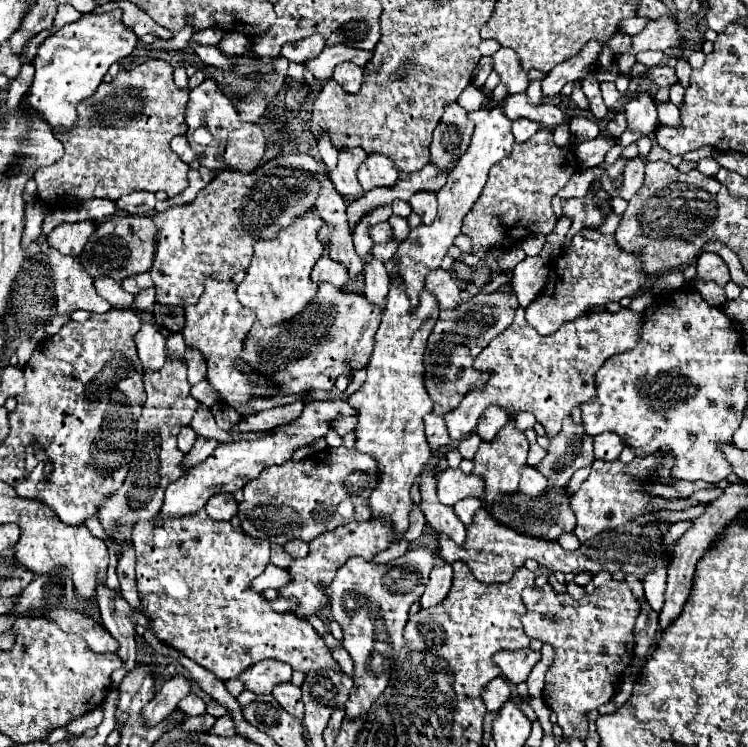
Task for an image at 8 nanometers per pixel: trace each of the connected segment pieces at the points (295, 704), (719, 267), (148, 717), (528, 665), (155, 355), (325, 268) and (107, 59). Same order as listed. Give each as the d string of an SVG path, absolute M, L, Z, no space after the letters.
M280 684L280 686L274 686L272 690L272 696L280 702L280 706L296 716L296 718L304 718L304 706L302 706L302 700L300 700L300 688L294 686L294 684Z
M704 252L698 262L698 276L702 280L712 280L716 282L718 286L724 286L726 282L730 282L730 272L728 272L728 266L724 264L724 260L718 256L718 254L710 254L710 252Z
M174 674L170 680L162 684L162 688L156 692L154 700L148 702L142 710L146 724L158 724L162 722L170 712L174 712L176 704L188 696L192 690L190 680L184 674Z
M530 648L524 650L500 650L498 654L494 654L496 666L500 668L502 676L514 684L526 682L530 670L534 668L534 664L540 660L540 652L534 652Z
M142 320L142 328L136 334L136 348L144 368L162 368L166 362L166 338L152 320Z
M322 256L316 262L314 270L312 270L312 282L316 282L316 284L330 282L330 284L340 288L340 286L344 286L348 282L348 270L346 270L344 264L334 262L328 256Z
M116 8L104 14L84 14L80 20L66 24L40 44L34 58L34 82L24 96L26 104L42 114L42 118L46 118L52 128L62 126L70 130L72 126L76 126L78 120L76 104L92 96L108 68L114 62L130 56L136 44L138 36L132 28L124 26L122 10Z

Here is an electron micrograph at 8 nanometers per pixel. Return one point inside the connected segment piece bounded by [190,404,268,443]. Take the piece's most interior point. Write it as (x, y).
(202, 423)

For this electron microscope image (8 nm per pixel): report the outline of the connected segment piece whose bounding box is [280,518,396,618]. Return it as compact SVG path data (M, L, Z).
M374 518L368 522L352 522L348 526L340 526L332 532L326 532L310 542L310 554L306 558L296 558L288 572L292 574L292 582L280 590L280 596L284 598L296 598L298 610L294 610L300 618L306 618L310 614L318 614L322 606L328 604L328 598L324 590L320 590L320 582L332 582L336 570L352 556L362 556L364 560L372 560L378 552L386 550L390 542L396 542L396 534L392 530L392 524L388 518Z

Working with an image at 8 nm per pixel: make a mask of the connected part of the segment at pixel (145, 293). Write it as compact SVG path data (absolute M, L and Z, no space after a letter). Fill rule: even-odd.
M152 286L152 288L148 288L148 290L140 290L140 294L136 294L136 308L138 310L148 310L150 306L154 306L154 292L156 292L156 288Z

